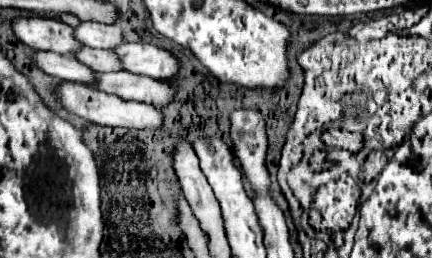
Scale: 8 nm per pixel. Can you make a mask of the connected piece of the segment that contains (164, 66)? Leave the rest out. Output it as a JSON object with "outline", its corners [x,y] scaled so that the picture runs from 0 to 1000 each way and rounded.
{"outline":[[[287,167],[264,198],[282,221],[282,260],[301,283],[356,306],[403,306],[417,275],[417,236],[389,190],[361,174]]]}

